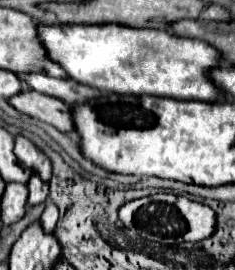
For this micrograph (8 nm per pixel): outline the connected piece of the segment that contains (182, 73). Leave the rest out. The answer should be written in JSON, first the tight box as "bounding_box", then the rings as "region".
{"bounding_box":[37,24,219,102],"region":[[[37,24],[37,38],[45,46],[47,56],[57,62],[71,80],[101,92],[151,94],[205,102],[215,102],[219,96],[215,84],[205,76],[211,66],[219,66],[219,54],[201,40],[123,24]]]}

